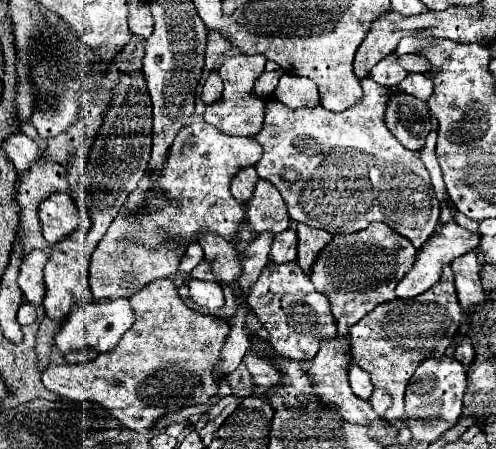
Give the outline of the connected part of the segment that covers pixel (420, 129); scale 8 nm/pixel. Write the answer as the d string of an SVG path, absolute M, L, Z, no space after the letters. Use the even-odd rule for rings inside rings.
M406 93L390 95L386 107L386 125L406 149L420 151L424 149L426 137L432 129L428 105Z

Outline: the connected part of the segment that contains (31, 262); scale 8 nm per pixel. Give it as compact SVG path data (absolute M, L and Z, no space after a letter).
M34 249L24 257L24 261L20 265L18 285L32 305L42 305L42 299L44 299L44 293L46 293L46 285L44 285L44 265L46 265L46 261L48 261L46 253L40 251L40 249Z

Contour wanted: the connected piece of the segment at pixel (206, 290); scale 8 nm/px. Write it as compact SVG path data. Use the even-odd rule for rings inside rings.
M188 279L186 285L188 285L190 300L197 306L208 307L212 311L224 307L222 287L218 283L206 283L206 281L198 281L198 279Z

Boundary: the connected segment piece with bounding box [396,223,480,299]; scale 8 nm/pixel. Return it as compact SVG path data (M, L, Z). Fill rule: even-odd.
M450 223L442 229L438 229L426 243L424 247L418 251L416 255L416 261L410 269L410 273L406 273L406 279L402 279L398 283L398 289L396 289L396 295L400 299L414 299L416 295L428 291L438 279L440 279L440 271L442 271L442 265L446 265L446 261L454 261L456 257L464 255L466 251L472 251L480 245L480 233L478 231L470 231L470 229L464 229L460 227L458 223Z

